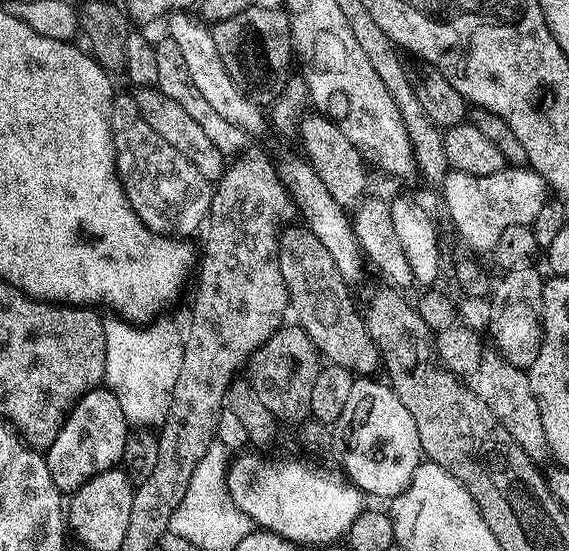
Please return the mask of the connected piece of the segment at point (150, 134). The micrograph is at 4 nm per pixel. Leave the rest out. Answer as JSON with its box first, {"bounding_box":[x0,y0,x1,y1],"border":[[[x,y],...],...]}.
{"bounding_box":[112,95,213,238],"border":[[[135,95],[112,97],[112,149],[116,155],[116,176],[132,211],[148,231],[165,238],[188,238],[208,218],[212,205],[213,181],[202,178],[198,170],[170,142],[159,136],[142,118]]]}

